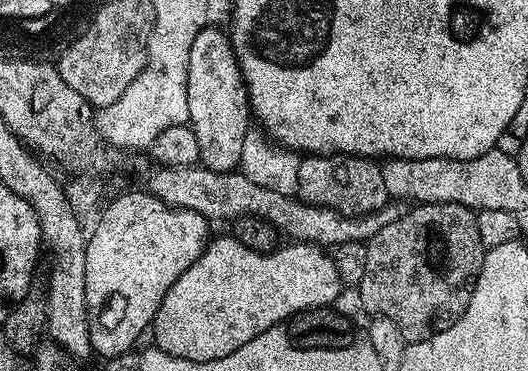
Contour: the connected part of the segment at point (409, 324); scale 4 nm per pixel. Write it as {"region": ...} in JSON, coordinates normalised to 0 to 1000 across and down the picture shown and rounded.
{"region":[[[828,542],[816,553],[786,550],[771,561],[750,601],[720,612],[708,642],[691,652],[697,709],[689,709],[689,752],[674,774],[674,790],[686,798],[688,827],[701,849],[742,860],[777,925],[801,919],[856,881],[886,827],[920,693],[922,668],[909,655],[909,623],[902,615],[903,588],[900,566],[871,547]]]}

